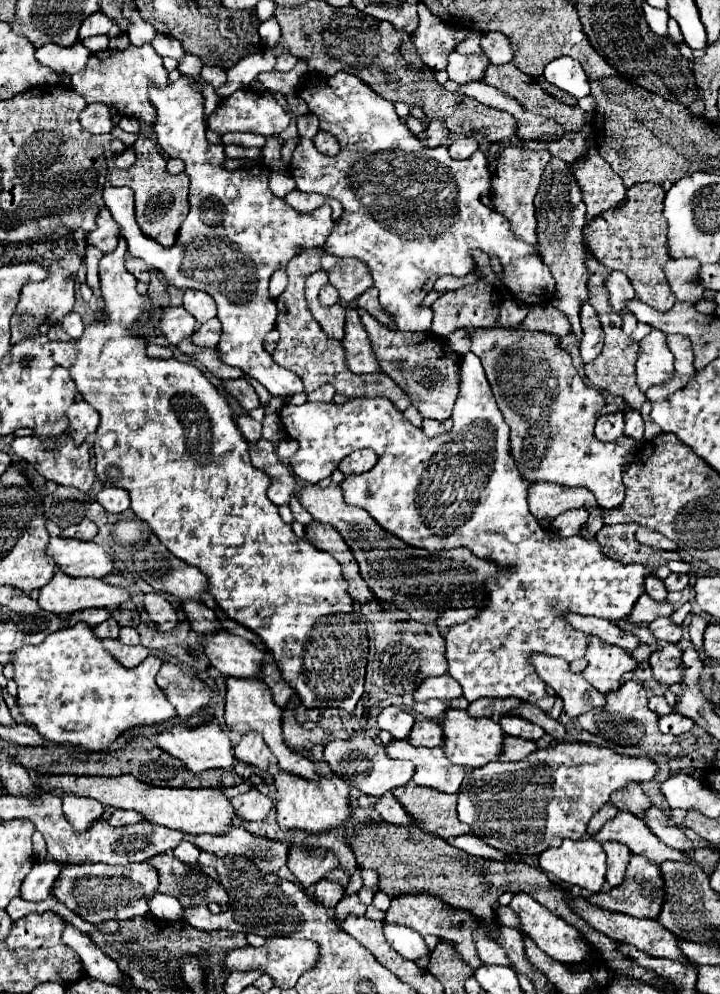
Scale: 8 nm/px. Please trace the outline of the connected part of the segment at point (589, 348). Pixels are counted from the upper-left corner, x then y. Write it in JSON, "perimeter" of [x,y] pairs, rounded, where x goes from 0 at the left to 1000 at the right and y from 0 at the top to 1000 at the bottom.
{"perimeter":[[[818,304],[807,306],[807,328],[810,328],[810,340],[807,340],[807,360],[810,364],[821,364],[835,356],[838,350],[838,332],[835,324]]]}

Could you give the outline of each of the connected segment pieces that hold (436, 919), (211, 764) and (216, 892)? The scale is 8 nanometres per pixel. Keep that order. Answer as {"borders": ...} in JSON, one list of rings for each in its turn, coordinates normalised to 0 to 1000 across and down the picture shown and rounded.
{"borders":[[[[563,899],[563,901],[551,901],[543,905],[543,911],[540,915],[535,918],[535,928],[540,930],[560,930],[560,932],[568,932],[574,934],[576,938],[582,938],[585,942],[593,942],[593,940],[601,940],[613,946],[621,946],[621,948],[629,948],[635,952],[635,956],[640,958],[643,966],[651,966],[651,972],[657,974],[665,974],[671,968],[663,964],[663,958],[660,958],[660,952],[657,952],[657,946],[654,946],[654,936],[657,932],[665,928],[671,938],[676,938],[676,942],[683,946],[692,939],[694,930],[686,926],[682,930],[660,924],[657,920],[649,920],[643,915],[629,915],[626,911],[621,911],[618,907],[613,907],[610,903],[601,903],[596,899]]],[[[293,724],[276,732],[265,732],[260,734],[260,730],[251,730],[251,728],[243,728],[238,730],[235,734],[229,734],[221,744],[218,744],[221,753],[235,757],[238,761],[249,763],[265,777],[276,779],[276,777],[285,777],[285,775],[293,775],[293,773],[307,773],[307,775],[326,775],[329,771],[329,763],[324,759],[324,751],[321,751],[321,744],[315,740],[315,736],[304,730],[304,726]]],[[[221,859],[210,863],[210,869],[221,877],[221,897],[243,901],[254,911],[274,911],[282,907],[313,911],[318,907],[307,889],[274,871],[257,871],[238,859]]]]}

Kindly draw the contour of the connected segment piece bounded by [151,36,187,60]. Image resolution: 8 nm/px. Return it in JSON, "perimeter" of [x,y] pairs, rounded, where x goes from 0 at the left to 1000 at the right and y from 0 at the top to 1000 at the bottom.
{"perimeter":[[[218,36],[210,44],[213,44],[213,48],[218,50],[221,56],[240,56],[240,50],[246,50],[246,52],[249,52],[249,58],[246,58],[246,60],[251,60],[251,58],[260,54],[260,52],[254,50],[251,42],[246,42],[246,40],[238,38],[238,36]]]}

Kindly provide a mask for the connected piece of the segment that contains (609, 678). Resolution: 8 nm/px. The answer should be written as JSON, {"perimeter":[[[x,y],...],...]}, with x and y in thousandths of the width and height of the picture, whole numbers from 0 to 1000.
{"perimeter":[[[815,638],[815,642],[818,642],[818,654],[815,654],[813,662],[815,662],[818,668],[815,668],[815,672],[807,676],[807,680],[810,680],[810,682],[818,682],[818,686],[821,686],[835,698],[854,696],[854,694],[860,692],[860,688],[863,688],[863,680],[865,680],[868,676],[885,672],[885,666],[882,666],[868,654],[863,654],[860,650],[846,650],[846,648],[835,646],[835,642],[821,642],[818,638]]]}

